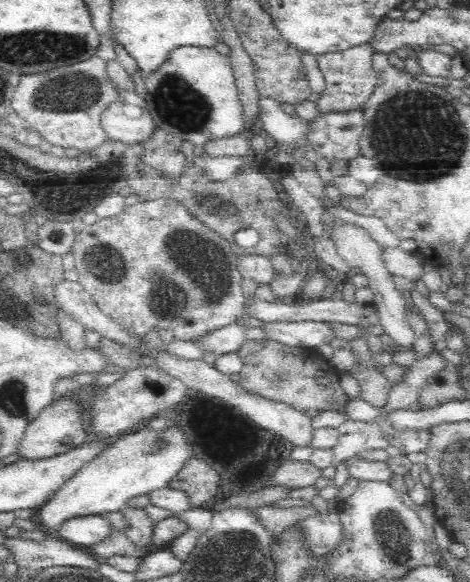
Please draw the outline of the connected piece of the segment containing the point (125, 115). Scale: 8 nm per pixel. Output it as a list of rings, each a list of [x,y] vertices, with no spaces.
[[[143,91],[121,97],[110,103],[101,117],[109,139],[125,145],[144,144],[157,128],[146,107]]]

